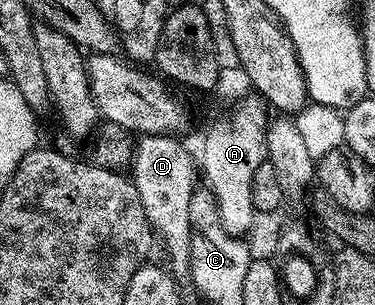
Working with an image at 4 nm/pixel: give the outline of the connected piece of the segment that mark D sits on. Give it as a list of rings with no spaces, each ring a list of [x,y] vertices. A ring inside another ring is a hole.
[[[144,134],[136,142],[131,178],[141,197],[145,215],[152,230],[165,245],[169,271],[176,282],[185,283],[191,276],[191,224],[189,203],[195,192],[193,179],[197,177],[195,163],[186,147],[170,134]]]

